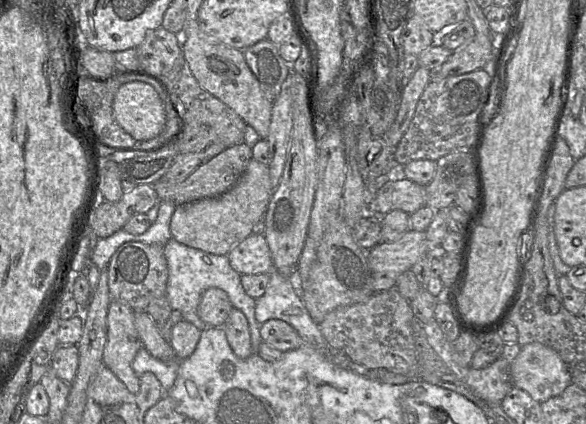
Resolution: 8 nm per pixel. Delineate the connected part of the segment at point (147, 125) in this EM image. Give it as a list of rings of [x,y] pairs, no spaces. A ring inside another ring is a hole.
[[[130,81],[118,88],[113,115],[118,125],[137,141],[157,137],[166,123],[163,101],[150,84],[141,81]]]

